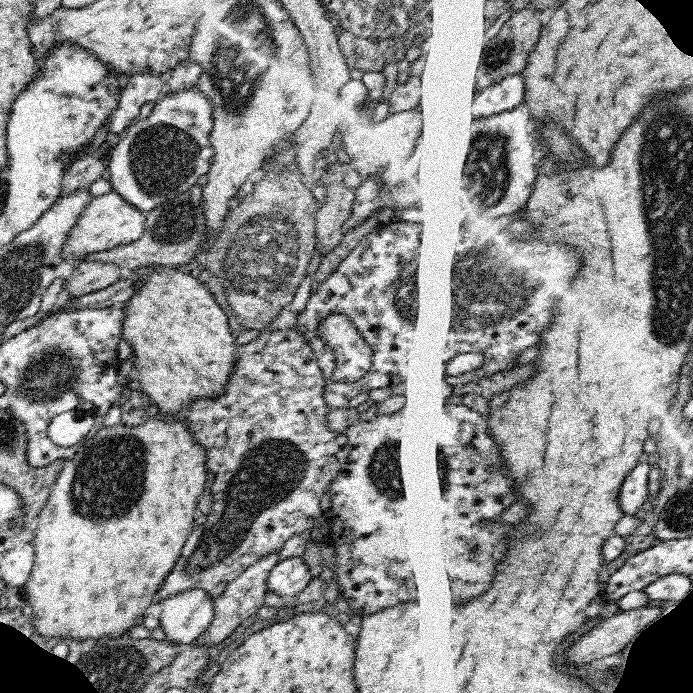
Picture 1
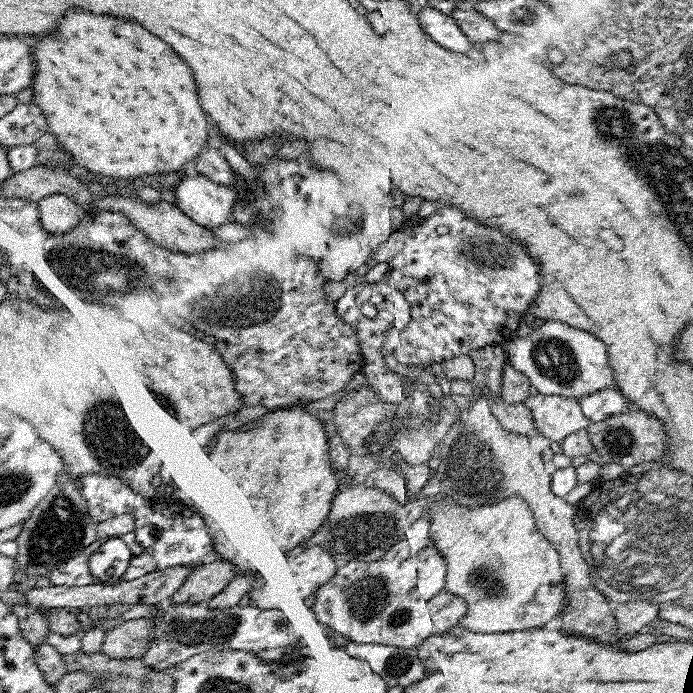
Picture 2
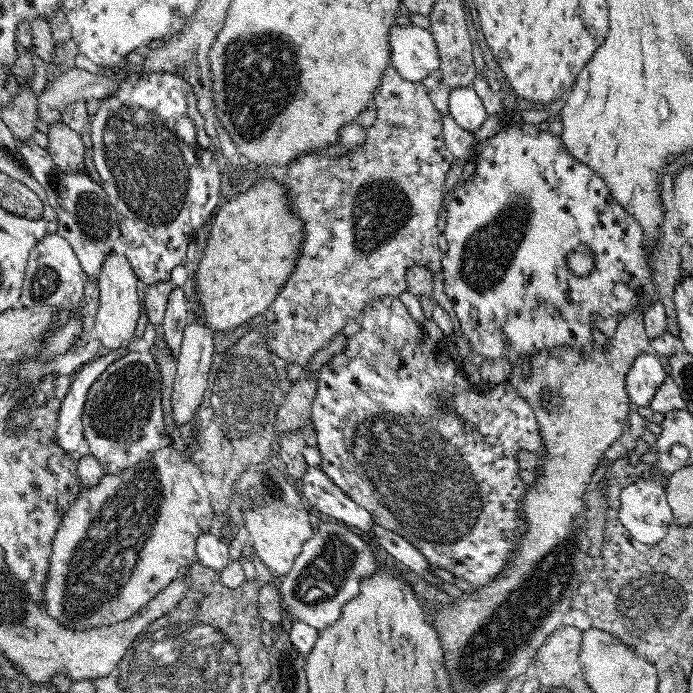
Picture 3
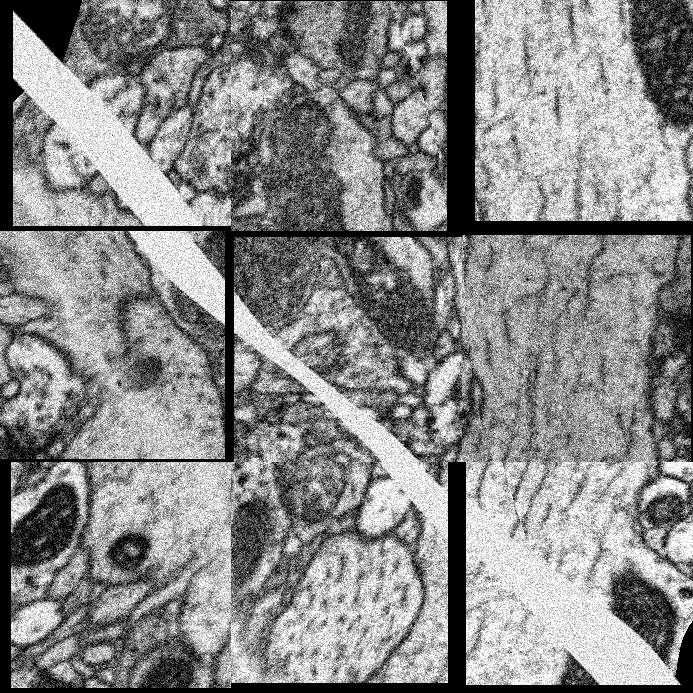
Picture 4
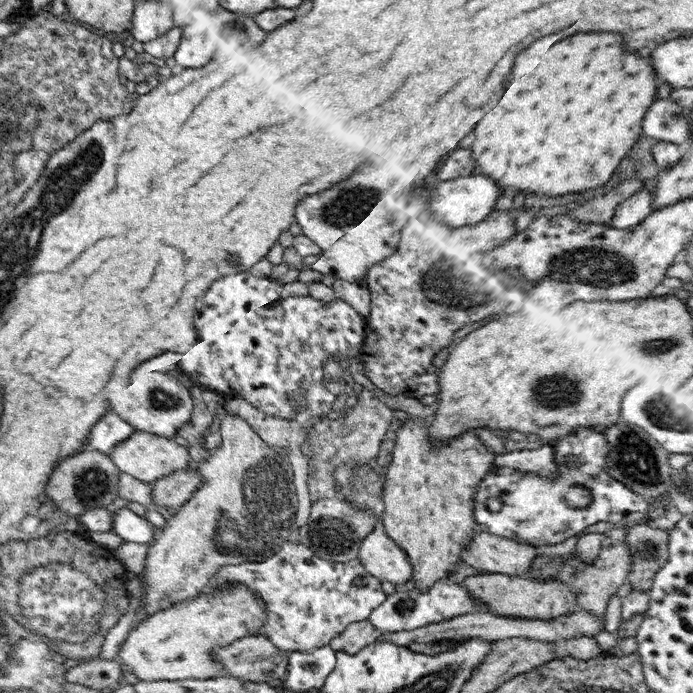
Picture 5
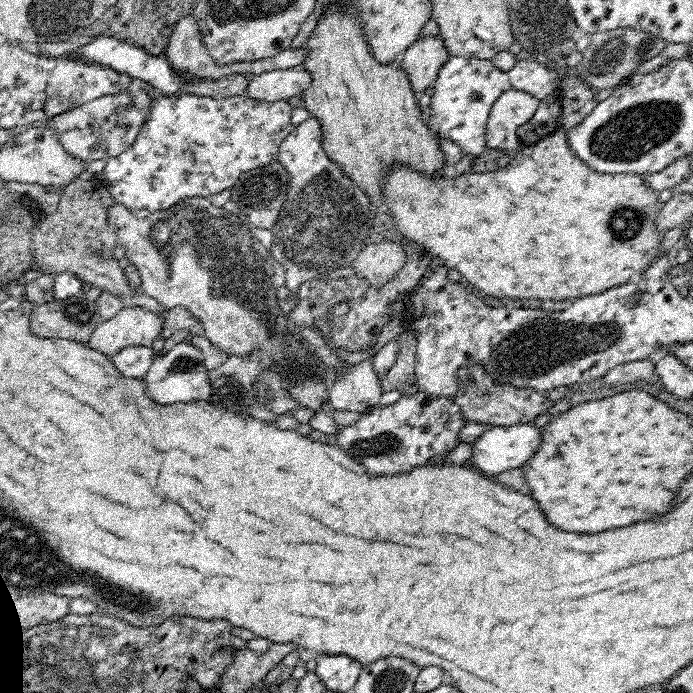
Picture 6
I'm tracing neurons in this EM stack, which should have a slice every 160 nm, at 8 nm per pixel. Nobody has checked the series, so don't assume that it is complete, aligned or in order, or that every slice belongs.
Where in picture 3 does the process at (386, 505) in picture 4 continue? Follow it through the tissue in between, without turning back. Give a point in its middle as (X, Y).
(465, 107)

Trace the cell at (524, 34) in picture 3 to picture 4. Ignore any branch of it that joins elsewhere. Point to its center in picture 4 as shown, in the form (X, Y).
(349, 612)

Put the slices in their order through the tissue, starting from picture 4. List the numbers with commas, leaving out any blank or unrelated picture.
4, 6, 5, 2, 1, 3

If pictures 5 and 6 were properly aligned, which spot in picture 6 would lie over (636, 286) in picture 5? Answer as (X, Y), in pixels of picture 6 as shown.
(651, 296)

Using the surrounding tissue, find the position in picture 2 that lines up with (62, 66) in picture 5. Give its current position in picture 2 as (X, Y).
(644, 37)

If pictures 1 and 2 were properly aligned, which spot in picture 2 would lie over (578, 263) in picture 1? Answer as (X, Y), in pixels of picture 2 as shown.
(580, 242)

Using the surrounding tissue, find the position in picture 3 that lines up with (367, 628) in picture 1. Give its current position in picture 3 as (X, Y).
(554, 127)

